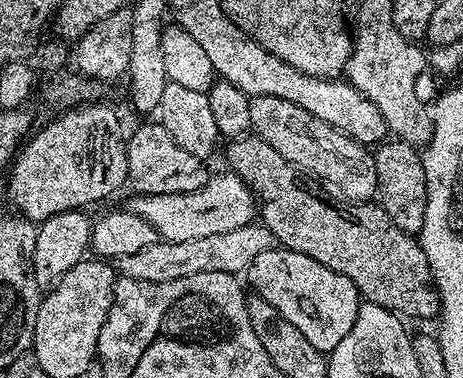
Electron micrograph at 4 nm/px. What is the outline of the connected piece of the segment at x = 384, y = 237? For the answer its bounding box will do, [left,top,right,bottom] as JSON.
[226,134,439,317]

